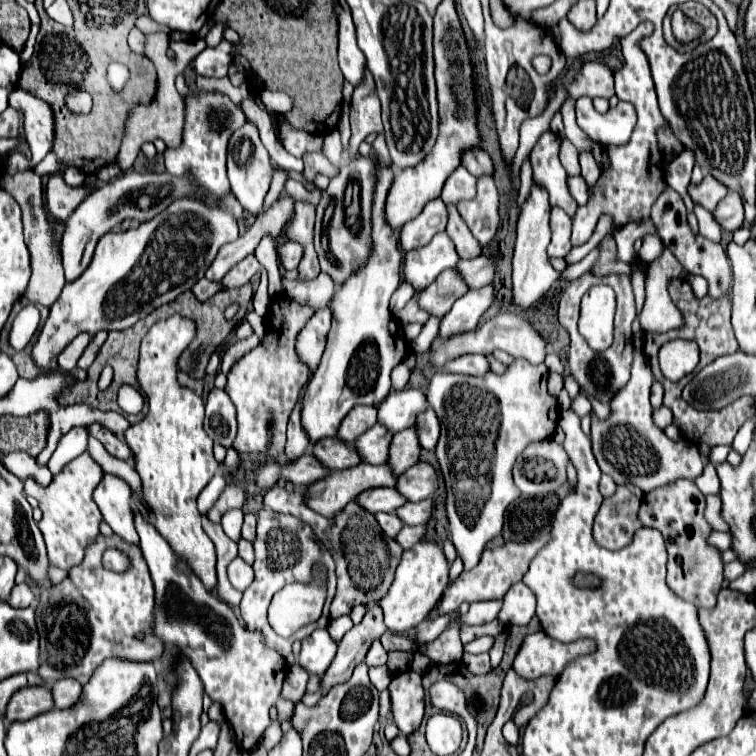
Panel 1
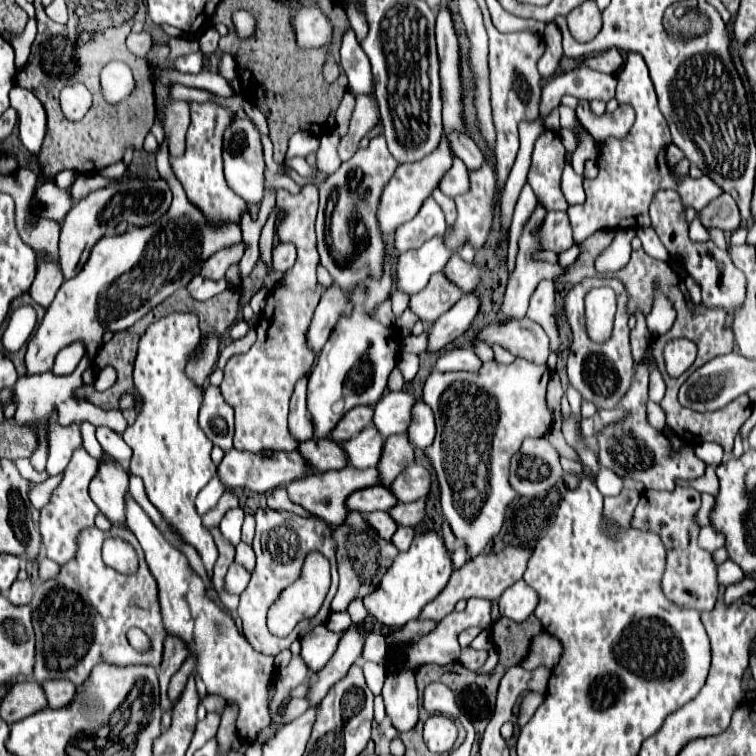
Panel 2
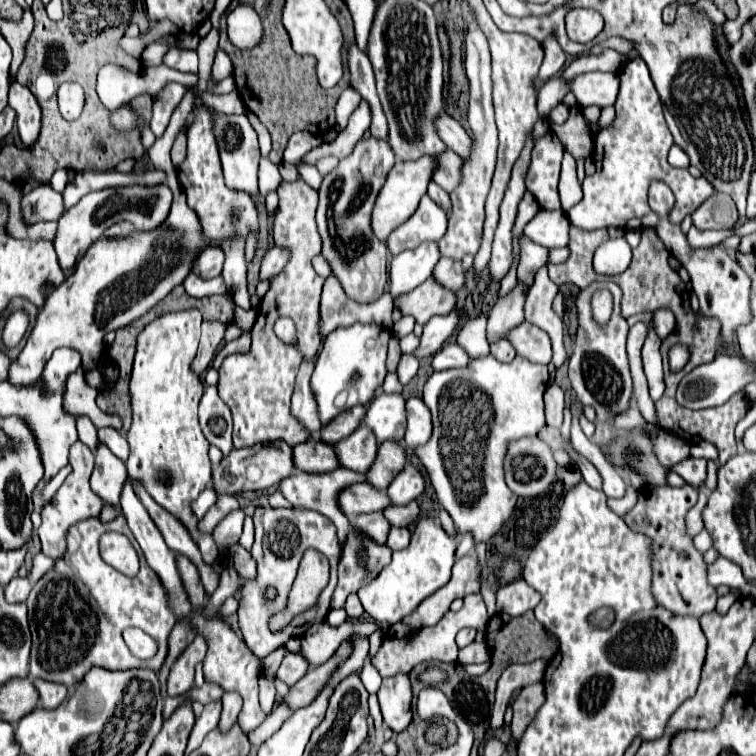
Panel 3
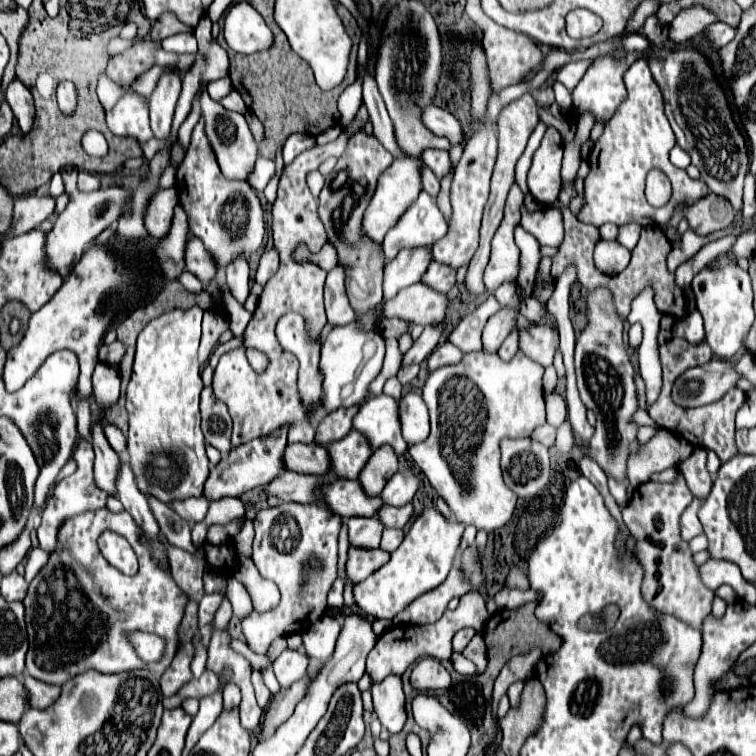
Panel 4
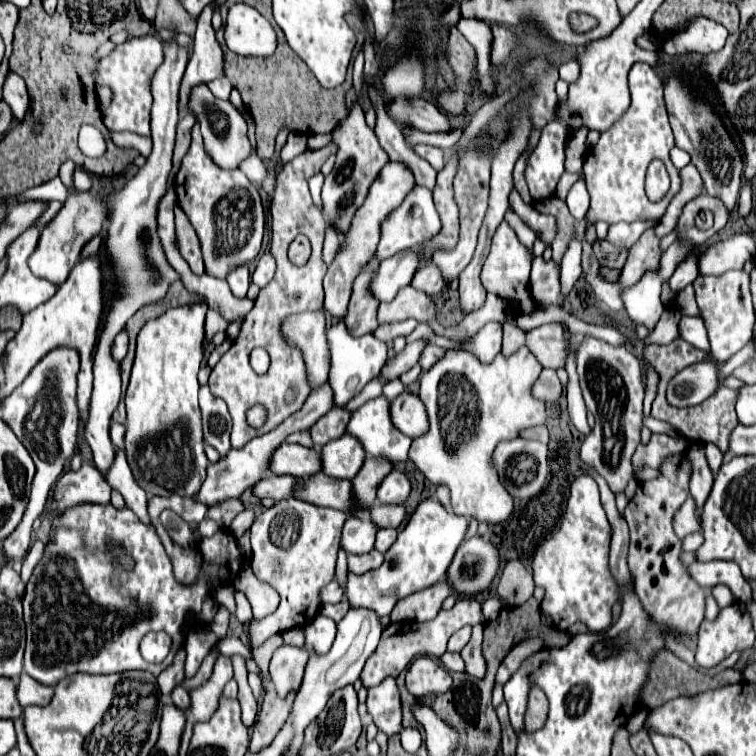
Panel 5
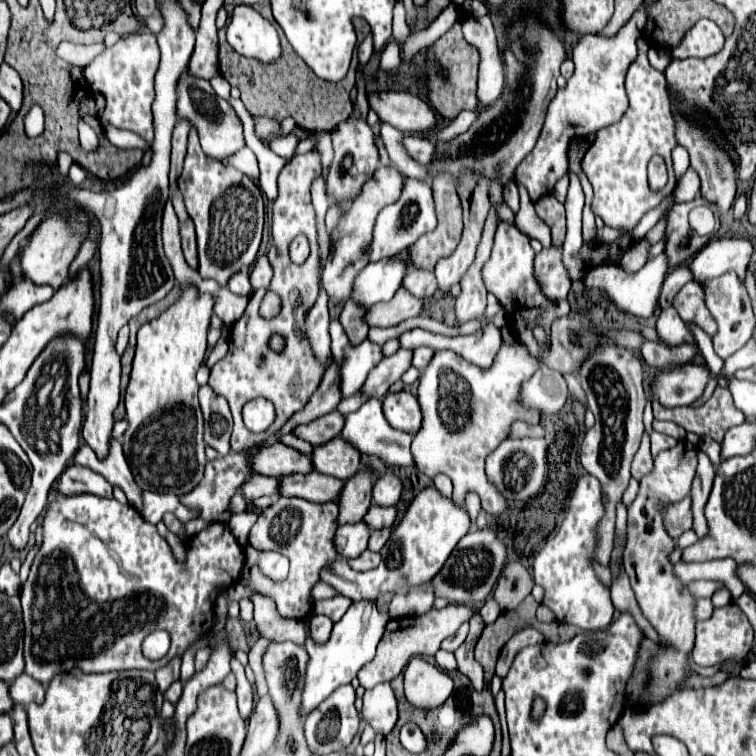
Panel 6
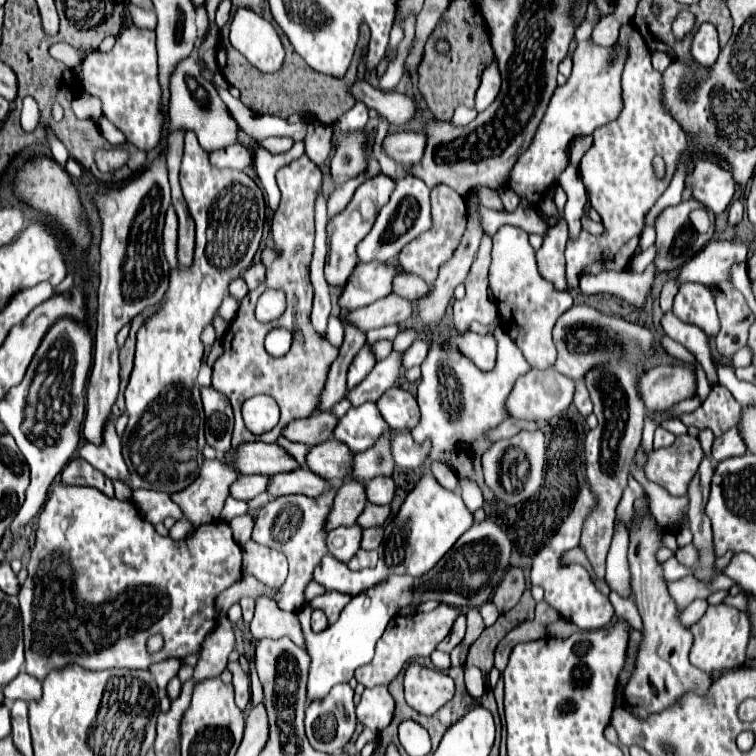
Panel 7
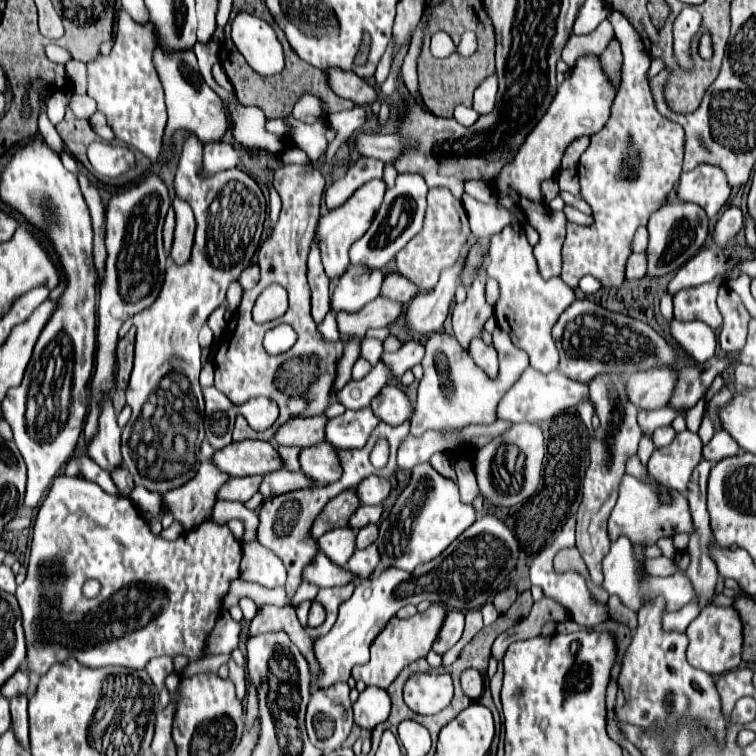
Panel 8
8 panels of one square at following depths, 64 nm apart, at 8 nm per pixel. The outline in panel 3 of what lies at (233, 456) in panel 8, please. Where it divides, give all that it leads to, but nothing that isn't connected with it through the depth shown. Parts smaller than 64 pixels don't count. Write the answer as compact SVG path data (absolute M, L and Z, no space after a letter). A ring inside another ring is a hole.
M312 438L300 446L294 446L294 462L296 468L304 472L330 472L340 468L334 446Z

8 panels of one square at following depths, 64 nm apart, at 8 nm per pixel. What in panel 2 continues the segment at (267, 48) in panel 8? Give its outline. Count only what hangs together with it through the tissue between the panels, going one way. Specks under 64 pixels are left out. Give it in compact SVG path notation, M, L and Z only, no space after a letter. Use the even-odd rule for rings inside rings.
M240 10L240 12L236 12L236 14L232 16L232 20L234 20L234 24L236 24L236 32L238 32L240 38L248 38L248 36L254 32L254 18L252 18L250 12Z

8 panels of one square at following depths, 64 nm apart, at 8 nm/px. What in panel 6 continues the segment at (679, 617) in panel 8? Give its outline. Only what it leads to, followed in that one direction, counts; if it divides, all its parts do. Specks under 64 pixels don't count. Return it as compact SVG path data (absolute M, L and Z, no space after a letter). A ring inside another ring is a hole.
M700 598L698 604L696 604L696 618L698 618L698 620L710 618L710 616L712 616L712 610L714 610L712 600L710 600L710 598Z

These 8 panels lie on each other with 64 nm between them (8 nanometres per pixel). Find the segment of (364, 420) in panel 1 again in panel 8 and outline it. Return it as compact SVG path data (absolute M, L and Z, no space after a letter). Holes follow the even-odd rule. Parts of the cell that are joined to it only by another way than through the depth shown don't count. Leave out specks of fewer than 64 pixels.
M324 414L312 416L312 418L292 418L278 428L274 438L278 444L308 448L308 446L324 442L326 424L328 424L328 418Z

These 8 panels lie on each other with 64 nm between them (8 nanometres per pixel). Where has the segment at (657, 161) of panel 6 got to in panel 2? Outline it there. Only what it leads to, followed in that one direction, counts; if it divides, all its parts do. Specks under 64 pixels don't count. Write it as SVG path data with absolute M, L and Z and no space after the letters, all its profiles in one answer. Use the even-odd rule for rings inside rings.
M658 192L650 204L650 218L652 218L652 228L660 236L670 258L680 268L684 268L688 272L688 276L692 276L694 280L700 282L702 302L708 308L724 308L728 314L732 314L744 302L746 280L744 280L744 274L732 264L728 250L718 248L710 240L706 240L706 242L692 242L690 240L684 204L680 202L680 194L676 194L676 192Z

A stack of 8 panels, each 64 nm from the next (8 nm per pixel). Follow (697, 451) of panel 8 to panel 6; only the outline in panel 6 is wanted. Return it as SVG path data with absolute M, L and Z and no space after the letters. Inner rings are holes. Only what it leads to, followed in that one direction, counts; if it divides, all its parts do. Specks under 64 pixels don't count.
M680 440L672 450L664 450L654 458L654 472L640 480L640 490L634 502L628 506L628 528L626 528L626 548L624 548L624 566L630 576L632 590L636 594L638 606L654 630L670 640L676 650L666 650L652 662L652 682L648 686L646 704L652 706L662 702L672 694L680 682L686 678L688 662L686 654L694 646L694 628L696 628L696 596L688 594L688 584L684 584L674 574L674 564L670 562L672 550L678 546L676 540L668 534L664 526L664 508L680 502L690 494L690 484L696 474L696 446Z

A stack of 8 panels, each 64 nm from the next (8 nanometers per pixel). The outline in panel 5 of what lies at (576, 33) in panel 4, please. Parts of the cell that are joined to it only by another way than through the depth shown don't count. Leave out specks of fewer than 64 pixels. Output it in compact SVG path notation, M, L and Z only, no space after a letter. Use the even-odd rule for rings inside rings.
M572 13L569 17L572 29L577 33L585 33L596 26L596 18L581 13Z

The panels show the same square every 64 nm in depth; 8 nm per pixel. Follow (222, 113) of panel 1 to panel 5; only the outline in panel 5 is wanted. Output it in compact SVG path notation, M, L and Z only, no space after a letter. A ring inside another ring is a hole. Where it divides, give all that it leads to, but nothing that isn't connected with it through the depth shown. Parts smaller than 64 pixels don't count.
M200 126L192 128L192 146L188 154L182 158L180 170L174 180L174 190L180 202L180 208L186 212L188 220L192 222L200 244L202 244L202 256L206 264L206 272L216 278L226 278L228 272L236 266L248 264L254 260L262 246L262 234L264 234L264 210L260 202L258 188L248 182L248 178L240 172L226 172L220 166L208 158L208 152L204 150L202 138L200 138ZM240 188L240 198L236 204L236 230L218 230L218 202L226 198L232 190Z

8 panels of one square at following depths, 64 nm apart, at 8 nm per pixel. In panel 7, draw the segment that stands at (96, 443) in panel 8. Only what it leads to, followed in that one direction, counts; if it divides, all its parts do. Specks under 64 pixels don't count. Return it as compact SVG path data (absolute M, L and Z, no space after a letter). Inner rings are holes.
M108 422L106 430L104 430L104 442L102 446L92 446L92 444L84 444L78 450L78 456L86 462L90 462L96 470L100 470L106 478L110 480L120 480L124 484L128 482L128 468L126 462L122 458L122 450L120 450L120 438L114 432L114 424Z

